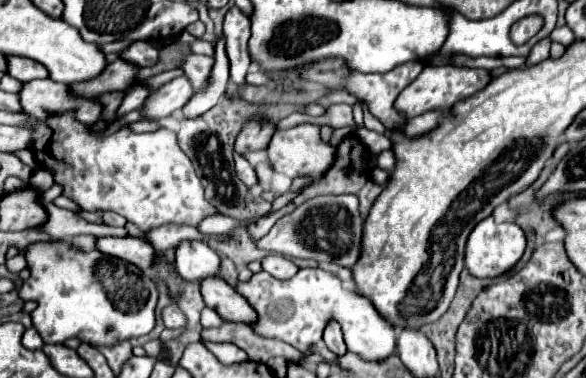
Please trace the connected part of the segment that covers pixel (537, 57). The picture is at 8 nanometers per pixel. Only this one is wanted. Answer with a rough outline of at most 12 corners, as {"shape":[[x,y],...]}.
{"shape":[[550,37],[534,45],[528,55],[528,65],[550,57]]}

